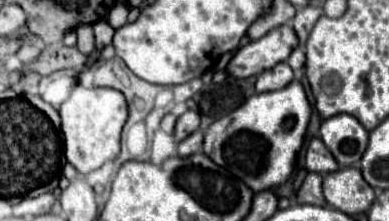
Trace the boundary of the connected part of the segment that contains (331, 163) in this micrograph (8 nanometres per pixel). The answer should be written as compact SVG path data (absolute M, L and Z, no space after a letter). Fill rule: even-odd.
M314 138L306 150L306 170L318 174L330 174L338 170L338 162L320 138Z

